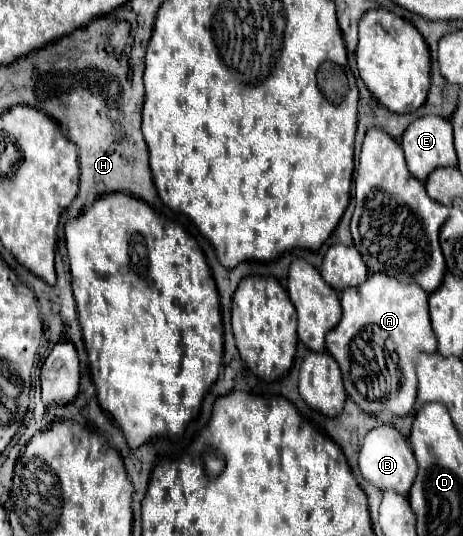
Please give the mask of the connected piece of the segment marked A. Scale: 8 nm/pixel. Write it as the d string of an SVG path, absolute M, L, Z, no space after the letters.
M369 274L363 286L351 286L341 292L343 318L341 322L327 334L327 352L339 362L343 372L343 384L347 394L355 400L355 404L367 414L391 412L395 416L413 414L417 404L417 356L421 352L435 352L437 338L433 334L427 310L427 292L419 290L415 284L403 284L395 278L387 278L385 274Z

